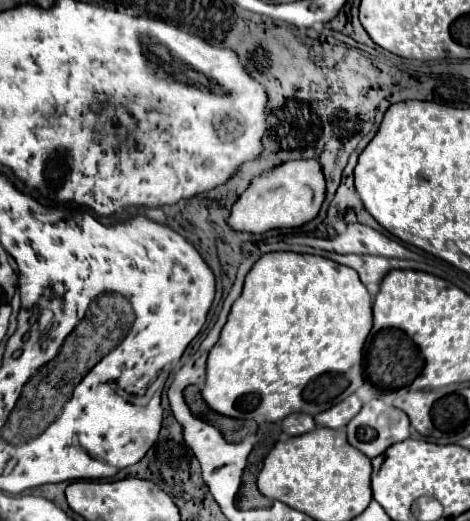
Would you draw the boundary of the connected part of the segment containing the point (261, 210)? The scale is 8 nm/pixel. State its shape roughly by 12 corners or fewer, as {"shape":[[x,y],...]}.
{"shape":[[316,161],[256,177],[228,225],[242,233],[300,227],[326,193]]}

